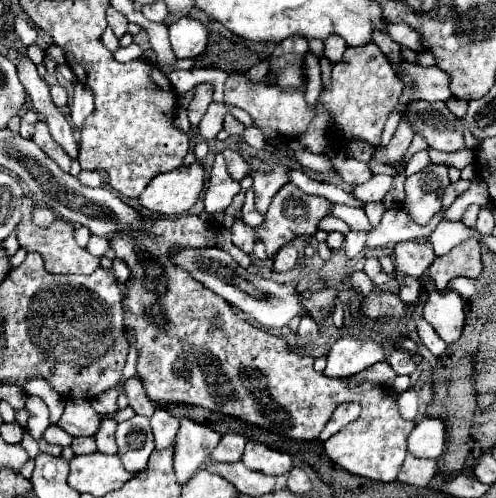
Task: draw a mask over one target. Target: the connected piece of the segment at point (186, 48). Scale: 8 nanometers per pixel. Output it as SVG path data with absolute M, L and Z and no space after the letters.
M183 17L169 25L169 39L177 59L195 59L207 47L207 29L199 21Z

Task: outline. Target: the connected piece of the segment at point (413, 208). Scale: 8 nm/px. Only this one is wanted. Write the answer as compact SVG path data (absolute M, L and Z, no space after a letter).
M431 163L423 171L409 175L405 179L403 209L415 223L427 225L431 217L441 211L441 195L449 183L445 165Z

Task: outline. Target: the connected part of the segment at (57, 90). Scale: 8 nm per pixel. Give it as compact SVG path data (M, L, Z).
M53 85L53 87L51 87L51 97L53 97L53 103L55 103L57 107L65 107L65 105L67 105L67 99L69 99L67 89L61 87L61 85Z

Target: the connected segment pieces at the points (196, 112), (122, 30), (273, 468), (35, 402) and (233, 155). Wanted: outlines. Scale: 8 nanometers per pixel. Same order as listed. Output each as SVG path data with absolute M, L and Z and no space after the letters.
M201 83L195 87L195 95L189 103L189 121L191 125L199 125L201 117L205 115L209 103L213 101L213 85L211 83Z
M113 7L107 9L107 23L109 23L109 27L115 31L117 39L121 39L121 37L127 33L127 25L129 25L129 21L125 19L125 15L121 15L121 13L115 11Z
M247 441L241 461L253 471L261 471L261 473L273 475L273 477L283 475L283 473L291 471L291 467L293 467L291 455L279 453L279 451L269 449L261 443L255 443L255 441Z
M27 397L27 411L29 411L29 433L33 439L41 439L43 431L49 427L49 409L43 399L39 397Z
M225 149L223 157L227 161L227 171L233 179L243 179L249 175L249 165L245 159L241 159L241 155L237 155L237 151L233 149Z

